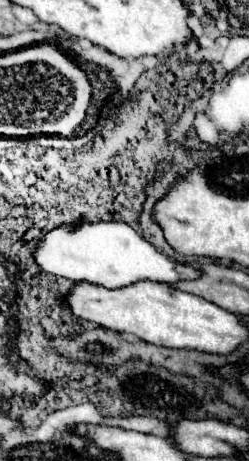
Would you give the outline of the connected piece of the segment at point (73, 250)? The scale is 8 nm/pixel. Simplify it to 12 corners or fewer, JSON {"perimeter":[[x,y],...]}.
{"perimeter":[[122,221],[62,223],[32,257],[70,281],[176,283],[168,259]]}

